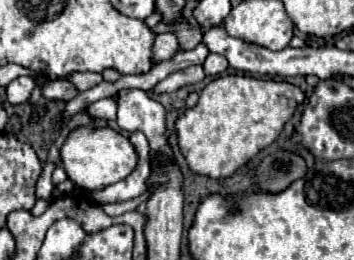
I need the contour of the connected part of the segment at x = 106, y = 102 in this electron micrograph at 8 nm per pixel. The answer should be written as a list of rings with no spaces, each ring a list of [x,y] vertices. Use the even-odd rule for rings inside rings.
[[[102,98],[94,104],[88,106],[88,112],[90,116],[94,118],[104,118],[104,120],[114,120],[116,118],[116,108],[118,108],[118,102],[114,98]]]

